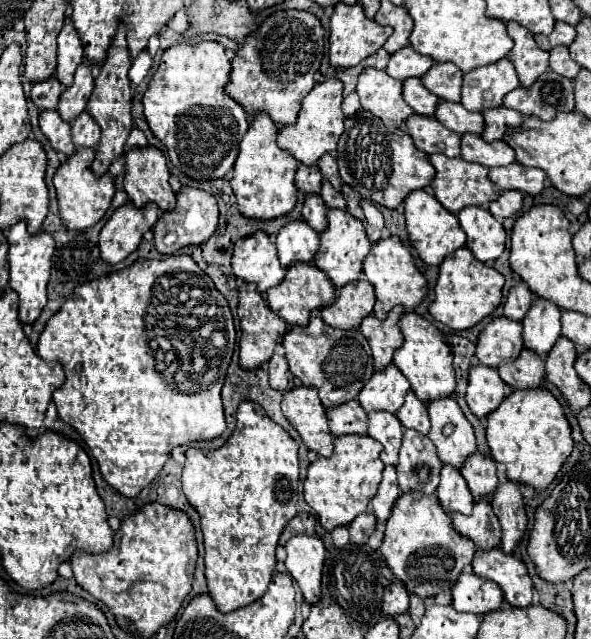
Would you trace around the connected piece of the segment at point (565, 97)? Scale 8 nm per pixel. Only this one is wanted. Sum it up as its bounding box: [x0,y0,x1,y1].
[503,72,573,120]

